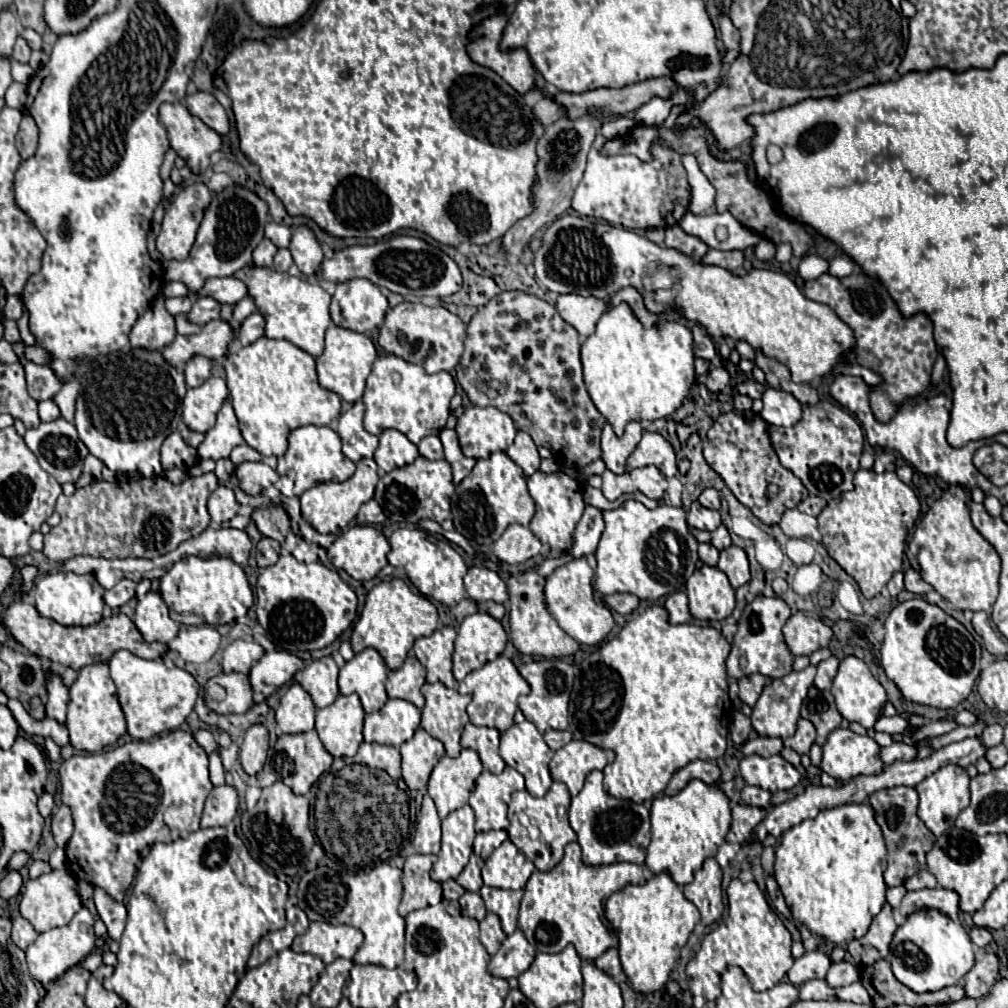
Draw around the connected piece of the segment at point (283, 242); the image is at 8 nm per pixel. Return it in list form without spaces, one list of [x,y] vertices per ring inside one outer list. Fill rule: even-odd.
[[[269,222],[267,226],[265,226],[265,236],[277,246],[277,248],[281,248],[281,246],[289,246],[289,238],[291,238],[291,228],[287,228],[287,226],[281,226],[281,224],[275,224],[275,222]]]

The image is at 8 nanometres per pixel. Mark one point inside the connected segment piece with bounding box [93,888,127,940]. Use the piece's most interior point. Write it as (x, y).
(114, 914)

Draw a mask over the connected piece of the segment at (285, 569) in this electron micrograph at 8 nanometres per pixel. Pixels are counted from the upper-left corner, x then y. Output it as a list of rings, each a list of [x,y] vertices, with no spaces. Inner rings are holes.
[[[283,552],[277,564],[259,574],[255,590],[257,620],[279,650],[305,652],[325,648],[345,632],[357,616],[357,596],[341,580],[337,570],[329,570],[321,562],[297,562],[289,552]]]

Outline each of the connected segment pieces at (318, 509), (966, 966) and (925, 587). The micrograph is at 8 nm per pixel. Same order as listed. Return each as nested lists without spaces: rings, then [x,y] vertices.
[[[363,458],[361,462],[357,462],[357,470],[349,480],[321,482],[321,484],[309,488],[307,492],[303,492],[303,496],[299,498],[301,500],[301,516],[321,534],[341,534],[349,528],[349,522],[355,520],[359,506],[373,498],[377,482],[379,482],[379,476],[377,476],[375,460]]]
[[[917,910],[895,930],[889,946],[893,974],[913,992],[935,992],[957,984],[975,964],[973,942],[967,930],[939,910]]]
[[[909,568],[909,570],[905,572],[905,590],[923,596],[923,594],[927,594],[927,592],[931,590],[931,586],[919,576],[919,572],[915,572],[913,568]]]

